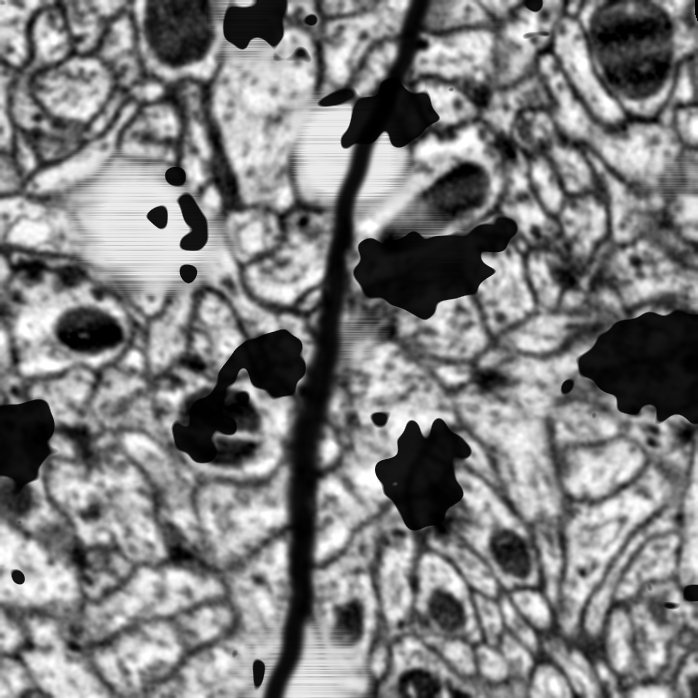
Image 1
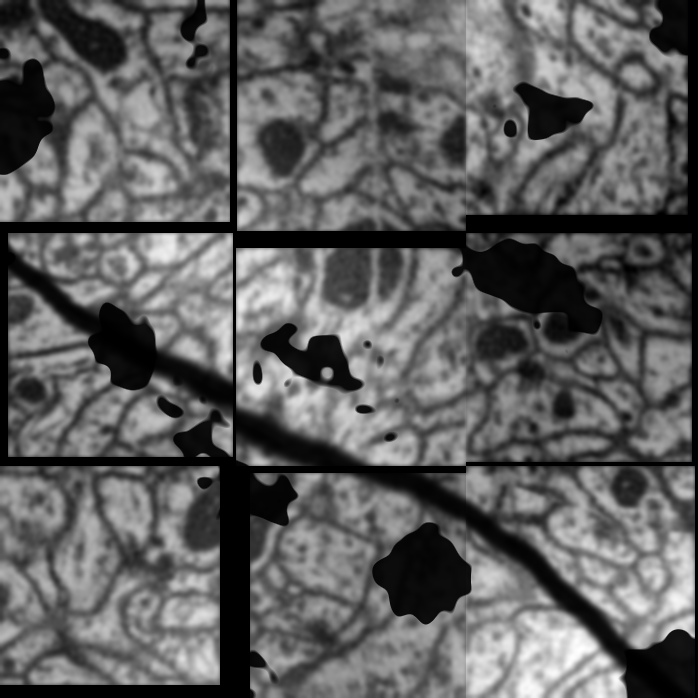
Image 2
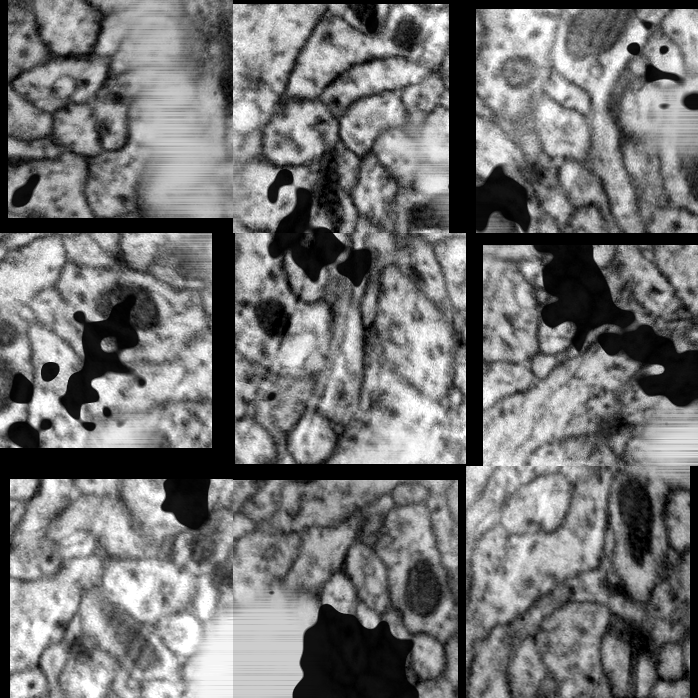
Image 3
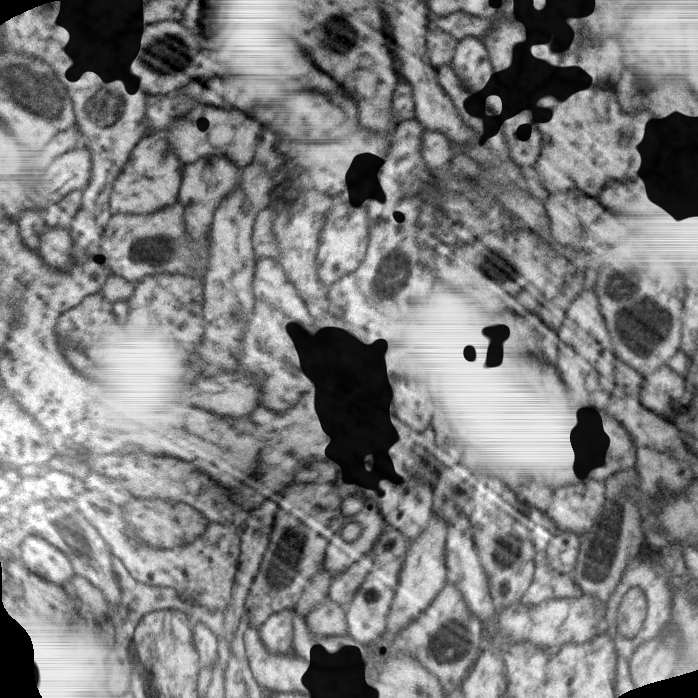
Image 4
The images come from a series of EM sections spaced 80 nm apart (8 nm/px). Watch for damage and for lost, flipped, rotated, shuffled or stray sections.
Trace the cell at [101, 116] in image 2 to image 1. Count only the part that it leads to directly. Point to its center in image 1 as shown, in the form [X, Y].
[53, 179]

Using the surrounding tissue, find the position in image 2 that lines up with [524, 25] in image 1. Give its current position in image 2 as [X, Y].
[44, 626]

